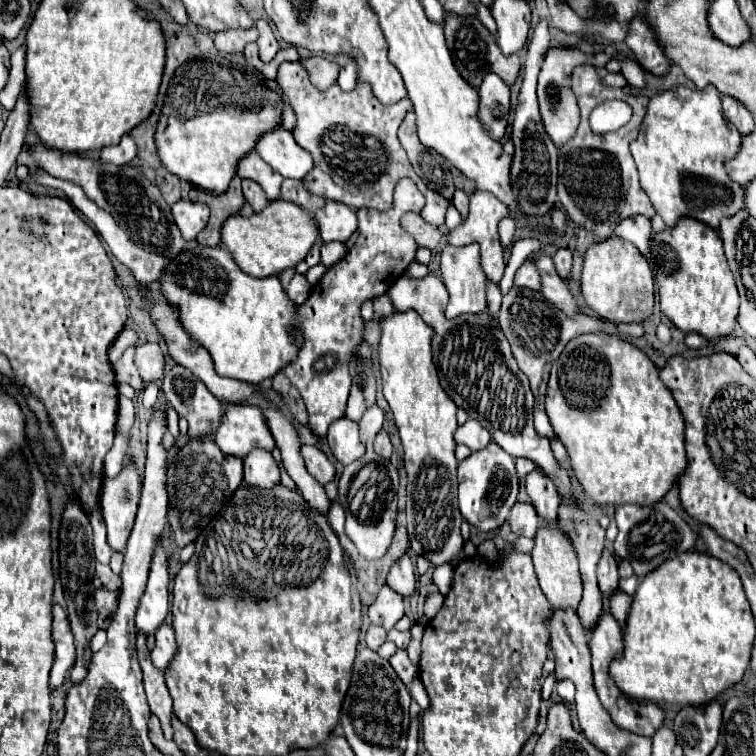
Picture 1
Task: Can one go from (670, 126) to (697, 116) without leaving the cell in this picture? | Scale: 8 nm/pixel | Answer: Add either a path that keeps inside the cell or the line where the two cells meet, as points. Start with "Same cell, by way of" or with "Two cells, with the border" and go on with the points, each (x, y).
Same cell, by way of (688, 116)

